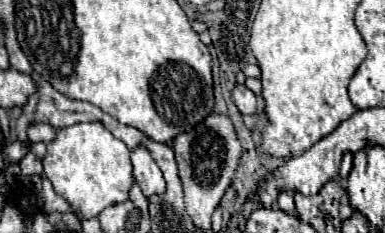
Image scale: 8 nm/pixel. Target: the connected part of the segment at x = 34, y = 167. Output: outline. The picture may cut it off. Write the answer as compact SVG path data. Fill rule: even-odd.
M29 146L27 154L19 163L22 176L29 177L32 176L33 174L41 175L42 164L38 164L38 163L42 163L42 162L35 160L34 153L32 152L31 146Z

